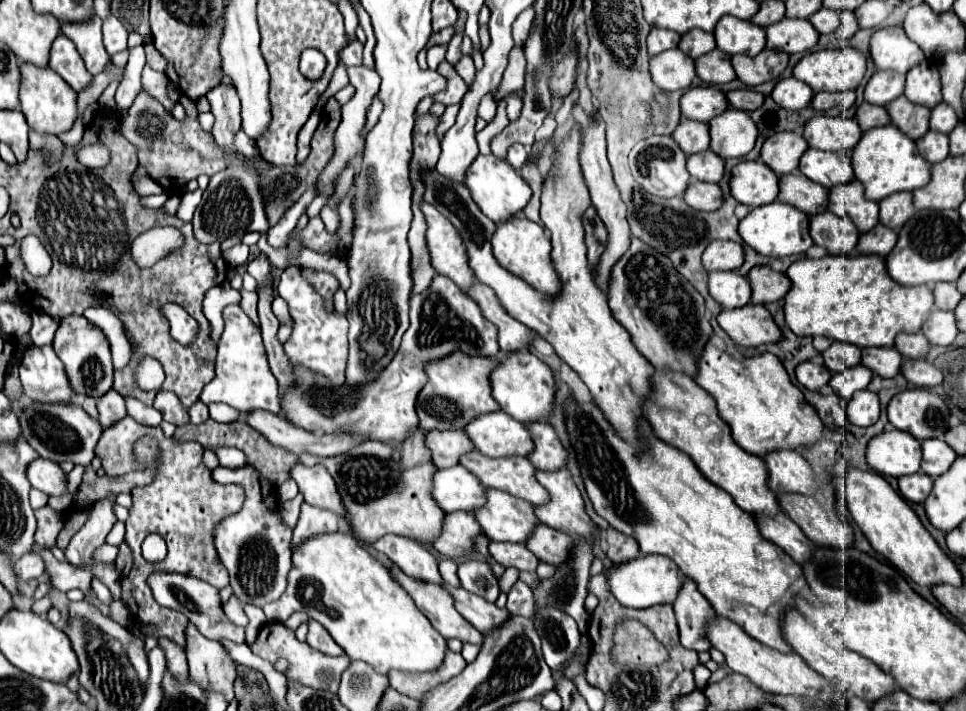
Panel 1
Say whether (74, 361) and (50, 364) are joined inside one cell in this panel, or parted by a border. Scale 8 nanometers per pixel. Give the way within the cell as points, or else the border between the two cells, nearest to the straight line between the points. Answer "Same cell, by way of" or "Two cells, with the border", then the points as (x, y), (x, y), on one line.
Two cells, with the border (53, 345), (57, 356), (65, 365), (69, 382), (78, 397)

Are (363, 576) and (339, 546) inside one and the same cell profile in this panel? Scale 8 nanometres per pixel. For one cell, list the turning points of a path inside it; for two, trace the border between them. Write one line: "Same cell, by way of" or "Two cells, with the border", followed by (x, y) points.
Same cell, by way of (362, 576)

